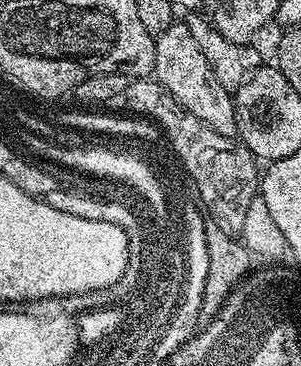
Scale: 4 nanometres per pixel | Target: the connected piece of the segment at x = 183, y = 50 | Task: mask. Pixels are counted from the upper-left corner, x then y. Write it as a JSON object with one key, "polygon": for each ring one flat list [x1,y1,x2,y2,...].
{"polygon":[[184,21,173,22,168,30,155,38,153,76,185,111,200,117,222,135,235,134,235,100,231,92,225,91,220,81,216,81,208,57,204,57,196,37,192,37,192,29,188,29]]}

